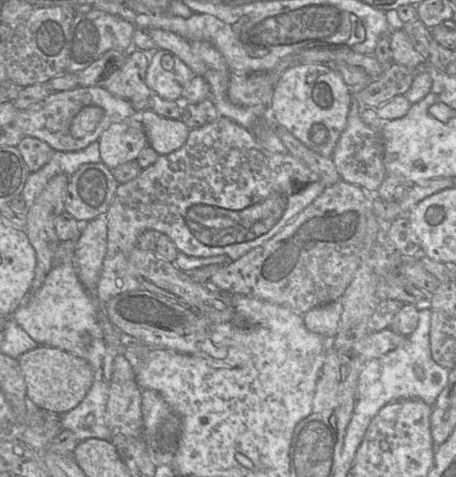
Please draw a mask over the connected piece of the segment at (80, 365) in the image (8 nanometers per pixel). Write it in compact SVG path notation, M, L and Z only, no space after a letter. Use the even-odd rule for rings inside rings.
M38 345L22 354L18 362L31 404L59 415L75 408L93 383L93 369L85 359L56 347Z

